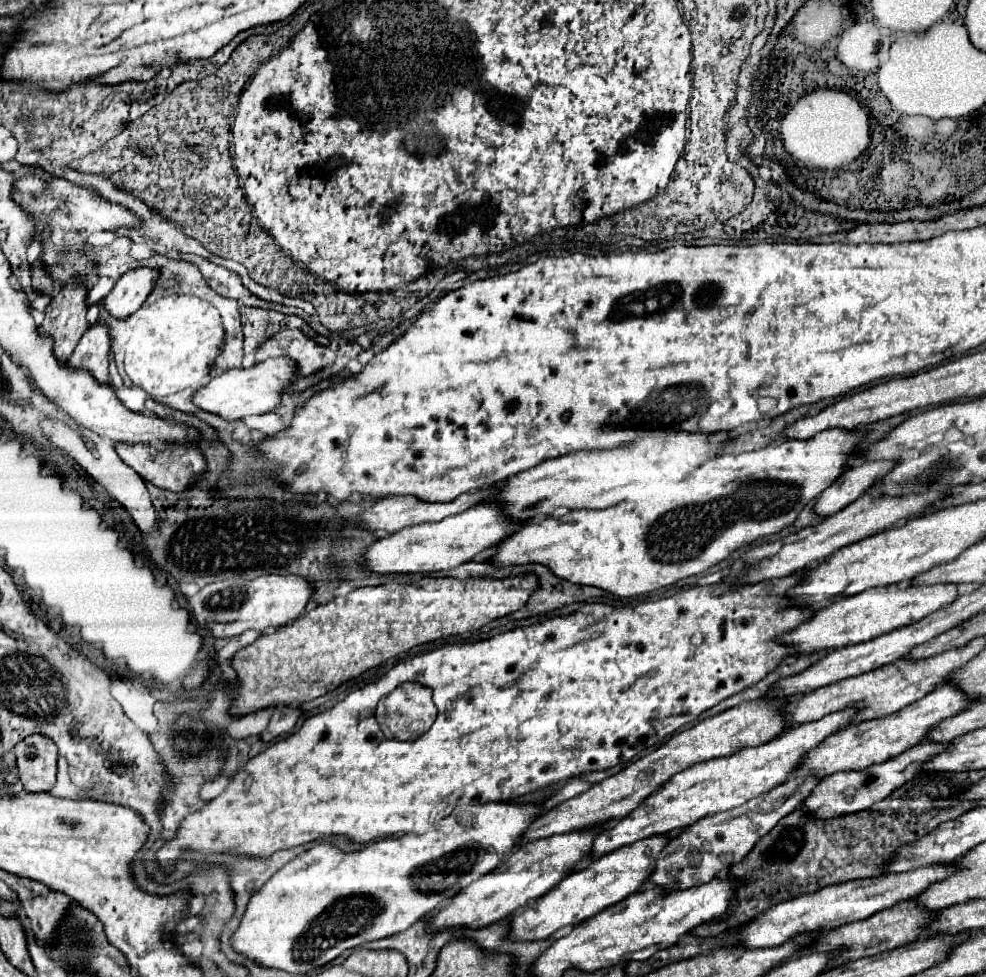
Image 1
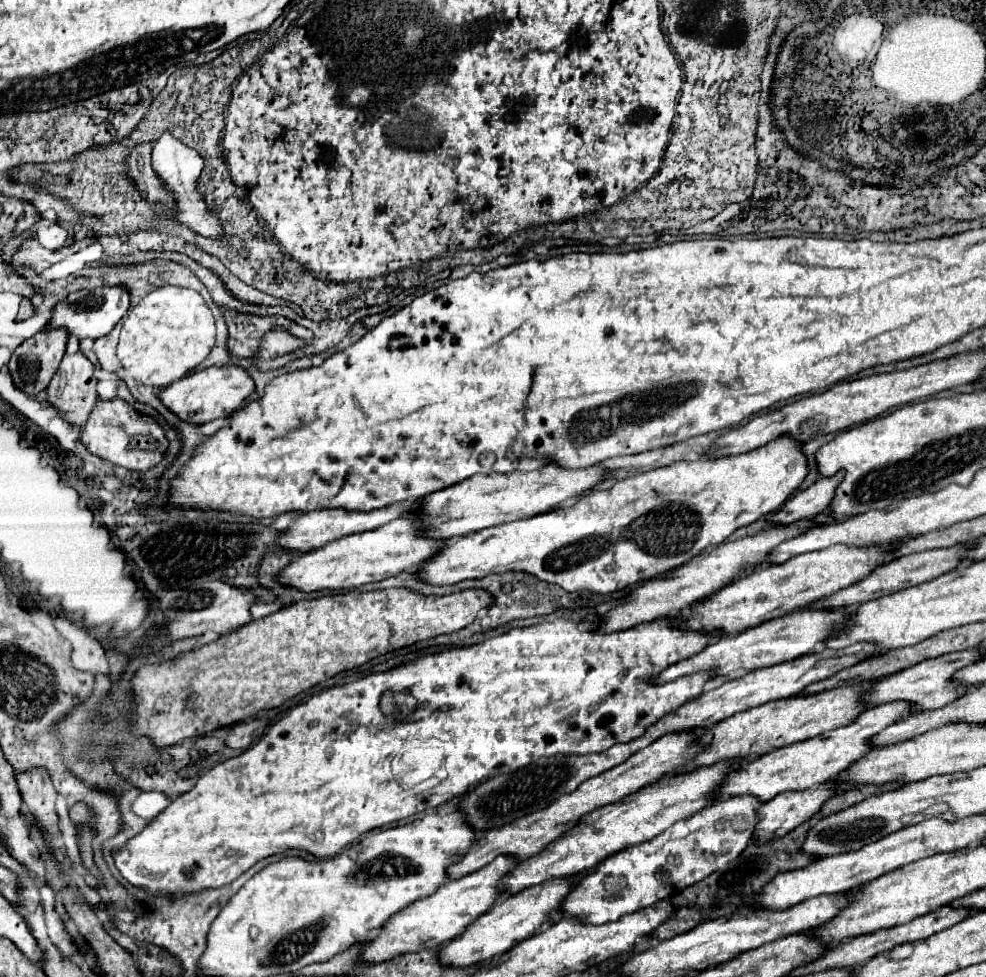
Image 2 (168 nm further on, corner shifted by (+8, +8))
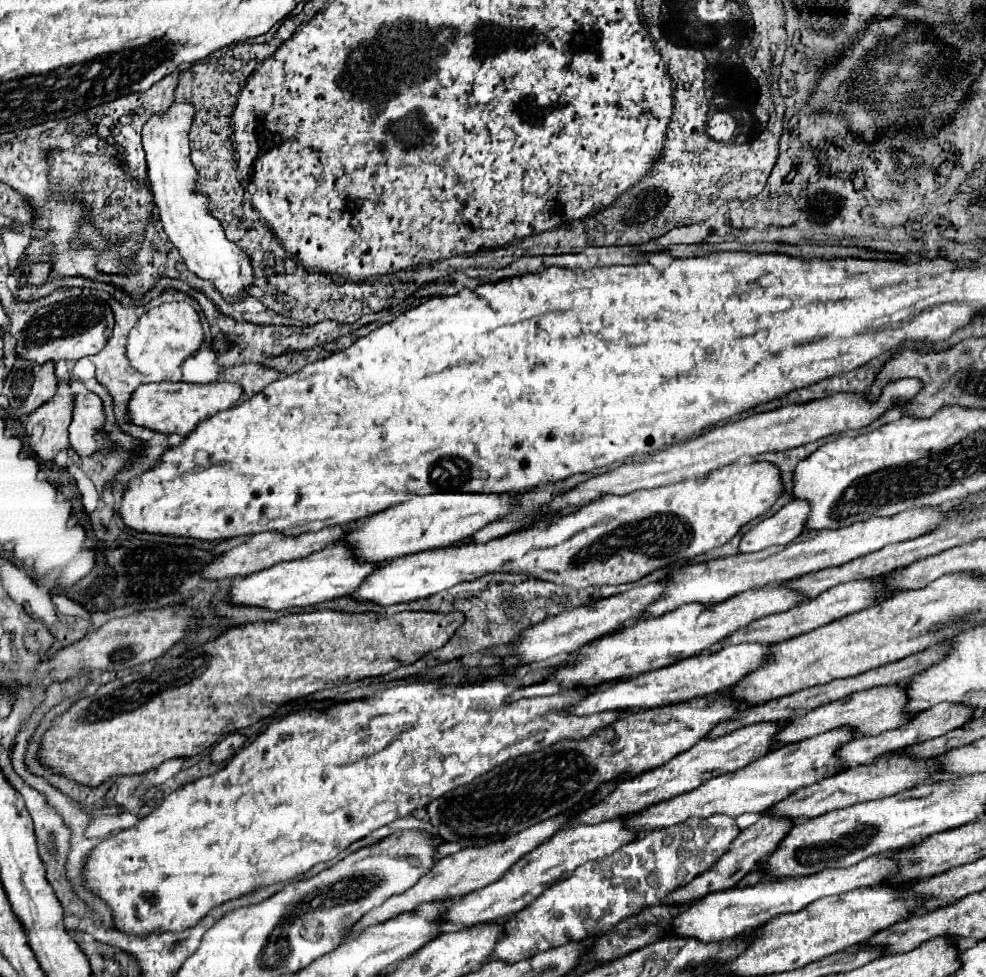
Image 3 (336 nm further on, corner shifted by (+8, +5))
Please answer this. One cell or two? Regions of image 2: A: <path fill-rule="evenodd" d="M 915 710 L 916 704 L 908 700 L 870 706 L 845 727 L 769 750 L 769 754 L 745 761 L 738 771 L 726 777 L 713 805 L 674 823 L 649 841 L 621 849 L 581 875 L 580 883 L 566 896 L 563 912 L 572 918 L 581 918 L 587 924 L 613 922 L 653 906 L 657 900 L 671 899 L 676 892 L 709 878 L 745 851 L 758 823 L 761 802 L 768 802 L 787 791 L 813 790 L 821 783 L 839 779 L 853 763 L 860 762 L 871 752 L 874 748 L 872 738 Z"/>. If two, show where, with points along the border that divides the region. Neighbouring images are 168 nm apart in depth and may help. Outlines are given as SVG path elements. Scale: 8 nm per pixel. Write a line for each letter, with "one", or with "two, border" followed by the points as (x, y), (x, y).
A: two, border (717, 798), (736, 794), (752, 794), (762, 801)

